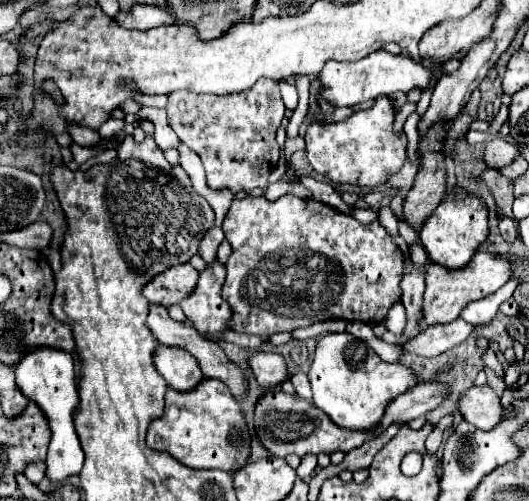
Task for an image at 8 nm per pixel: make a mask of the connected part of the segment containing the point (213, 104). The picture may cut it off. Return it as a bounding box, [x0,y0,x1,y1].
[167,80,285,194]

